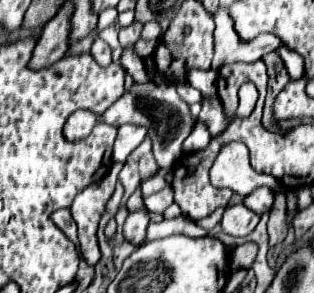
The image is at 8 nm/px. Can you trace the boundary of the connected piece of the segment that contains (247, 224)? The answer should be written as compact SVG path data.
M243 204L225 208L223 220L221 220L221 228L229 236L249 236L257 224L259 224L259 214L251 212Z

